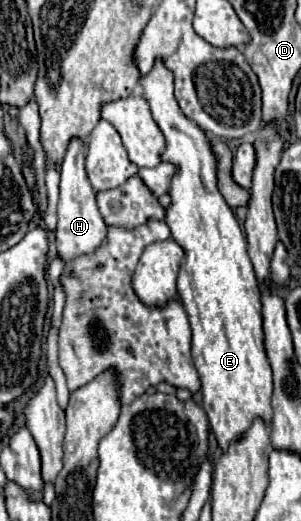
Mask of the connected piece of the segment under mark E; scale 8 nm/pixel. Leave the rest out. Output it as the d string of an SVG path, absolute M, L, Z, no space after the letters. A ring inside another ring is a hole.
M157 60L151 72L143 74L139 82L153 120L167 142L161 158L177 166L171 180L171 206L167 208L165 222L171 228L173 240L185 252L177 292L191 324L191 352L201 378L203 408L225 452L257 416L271 424L271 366L263 348L259 284L247 256L247 240L241 226L217 190L217 156L211 140L181 112L173 96L171 70Z

